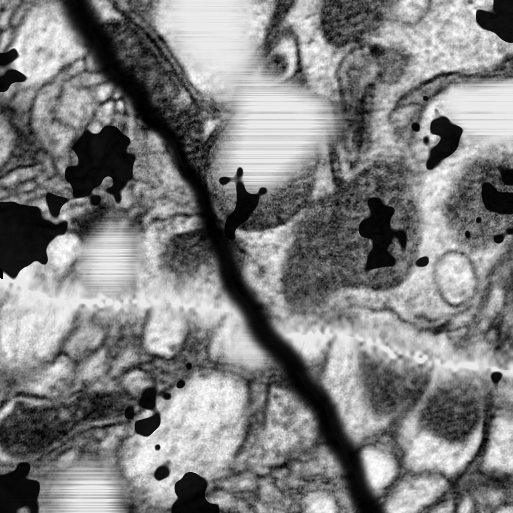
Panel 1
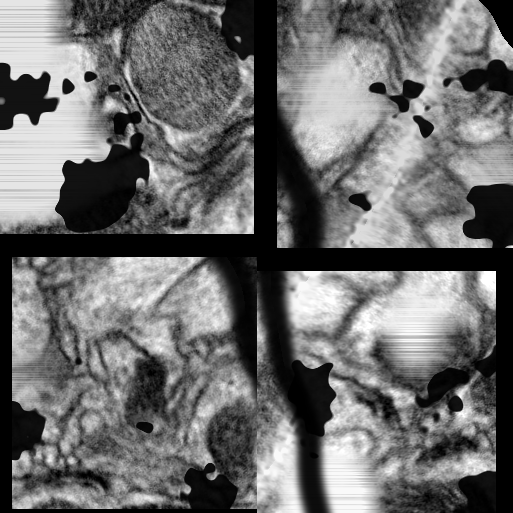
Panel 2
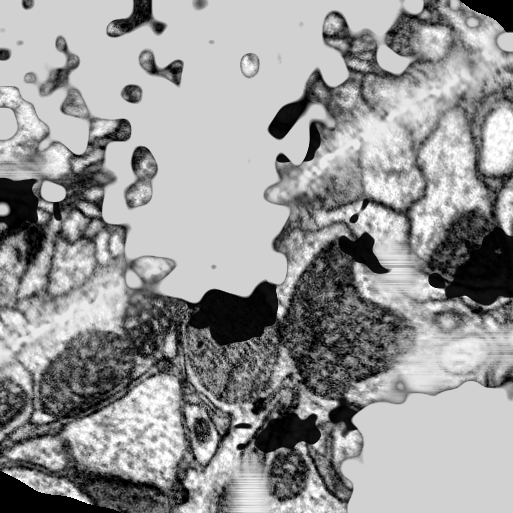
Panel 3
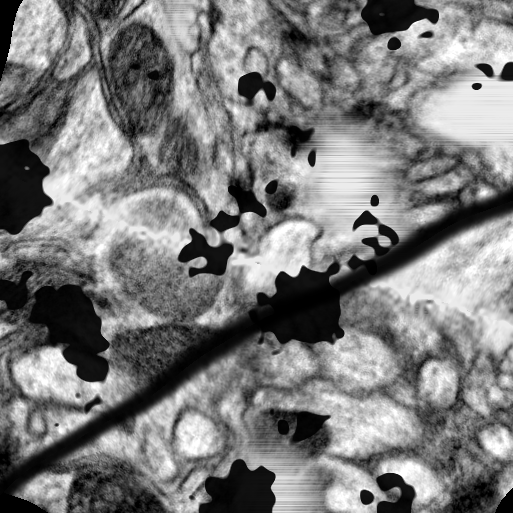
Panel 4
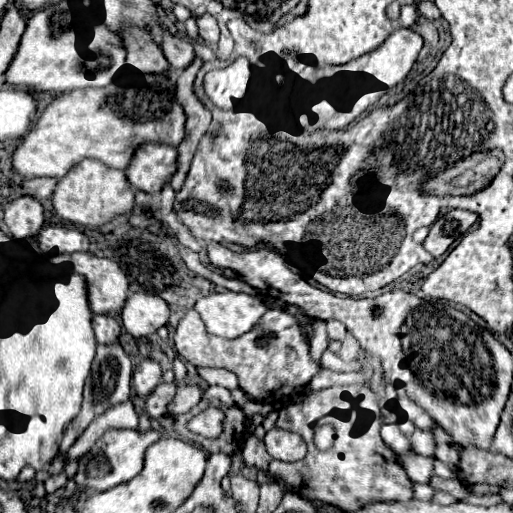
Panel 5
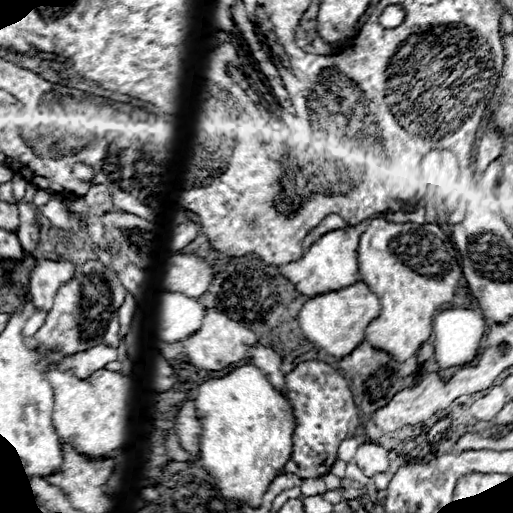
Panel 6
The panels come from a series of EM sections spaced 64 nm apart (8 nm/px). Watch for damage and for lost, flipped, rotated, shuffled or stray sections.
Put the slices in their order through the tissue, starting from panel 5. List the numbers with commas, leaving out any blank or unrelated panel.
5, 4, 3, 1, 2, 6

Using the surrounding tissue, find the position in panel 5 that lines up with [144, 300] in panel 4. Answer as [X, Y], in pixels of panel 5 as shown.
[346, 204]

